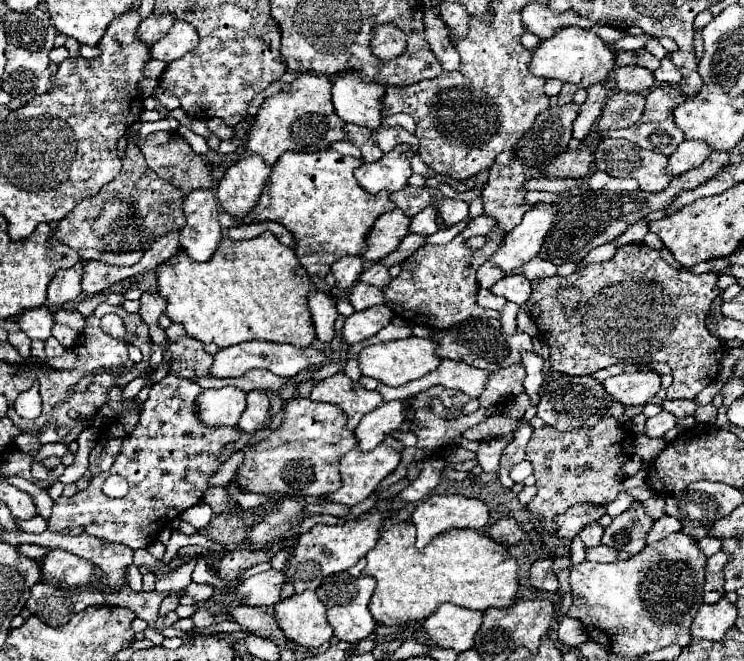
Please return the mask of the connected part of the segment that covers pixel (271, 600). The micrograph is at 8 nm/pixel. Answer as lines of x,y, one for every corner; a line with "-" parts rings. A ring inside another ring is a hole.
265,571
253,575
235,585
235,599
243,605
275,605
279,601
279,589
285,583
281,571

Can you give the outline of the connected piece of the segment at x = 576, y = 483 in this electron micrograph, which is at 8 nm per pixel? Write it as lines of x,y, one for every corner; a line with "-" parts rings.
609,415
589,429
573,429
567,433
551,429
549,425
535,429
525,449
525,459
533,465
539,489
527,505
529,511
553,517
577,503
607,505
615,501
619,493
625,491
621,467
633,457
633,445
635,433

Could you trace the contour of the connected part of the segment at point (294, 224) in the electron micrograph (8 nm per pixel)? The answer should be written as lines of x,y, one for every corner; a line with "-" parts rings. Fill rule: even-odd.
333,149
317,151
317,153
301,153
301,151
287,151
279,157
279,161
273,165
273,173
269,181
265,183
265,189
257,201
257,205
243,217
245,223
251,221
277,221
285,225
293,237
297,239
297,259
307,269
307,273
315,273
319,277
325,277
329,267
345,257
345,255
363,255
367,249
367,235
375,221
385,213
393,211
395,205
389,201
389,193
371,195
361,189
353,177
353,171
361,165
357,157
345,157
339,155

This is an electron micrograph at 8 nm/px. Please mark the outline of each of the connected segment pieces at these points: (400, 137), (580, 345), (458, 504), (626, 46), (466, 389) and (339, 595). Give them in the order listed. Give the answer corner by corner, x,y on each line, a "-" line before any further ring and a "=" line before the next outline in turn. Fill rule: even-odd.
379,125
377,129
371,129
371,133
373,133
373,141
375,141
375,145
383,151
383,153
389,153
395,145
399,145
399,143
405,143
405,145
411,145
415,151
417,151
417,139
415,139
415,135
411,135
411,133
407,133
403,127
383,127
383,125
=
643,243
619,247
613,259
603,263
593,263
581,267
569,277
547,277
533,283
531,293
531,317
539,329
539,337
549,345
551,367
565,375
591,375
615,363
647,365
647,363
667,363
675,377
675,383
667,389
667,399
695,399
695,395
713,383
719,375
719,363
725,353
723,341
713,337
707,327
707,311
711,301
721,293
715,285
717,277
713,273
693,275
689,271
673,269
659,253
-
571,287
581,293
581,301
575,313
567,315
561,301
555,297
555,289
=
431,495
411,515
417,527
417,549
423,549
435,535
451,527
481,529
489,521
489,509
479,499
463,495
=
644,34
643,36
625,35
614,45
614,50
617,51
631,51
644,47
650,35
=
441,359
441,365
433,373
427,373
425,377
419,377
417,381
411,381
409,385
401,385
401,387
379,385
377,391
383,395
385,401
409,399
409,397
415,397
417,393
421,393
429,387
435,387
435,385
459,389
467,395
481,395
481,391
485,389
485,385
489,381
489,375
491,375
489,371
465,365
463,361
=
343,571
323,579
323,583
317,587
317,595
319,595
319,601
327,607
327,621
333,627
333,635
337,639
347,643
357,643
375,631
377,623
367,609
367,603
373,591
375,591
373,577
363,577
363,575
351,577
347,571
-
355,591
357,591
357,597
355,597

